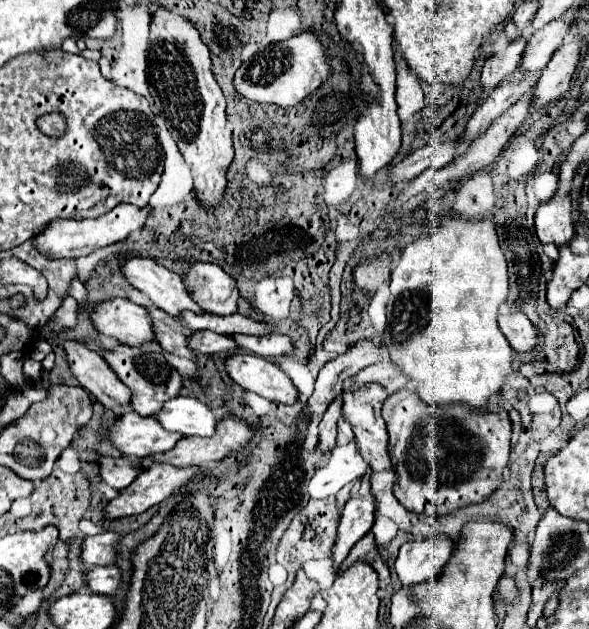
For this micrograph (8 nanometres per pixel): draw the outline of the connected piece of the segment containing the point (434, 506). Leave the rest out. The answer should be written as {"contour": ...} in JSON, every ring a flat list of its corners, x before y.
{"contour":[[405,387,387,397,383,405,383,417,389,431,389,457,397,473,393,485,395,497,415,513,441,517,453,513,459,507,483,503,503,481,503,473,509,463,511,451,511,421,509,413,499,405,501,393,495,393,487,403,487,409,471,409,471,405,423,405,415,391]]}

